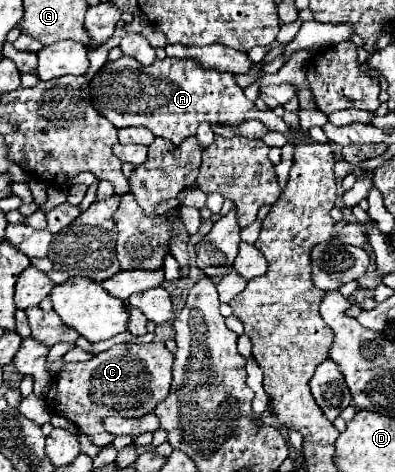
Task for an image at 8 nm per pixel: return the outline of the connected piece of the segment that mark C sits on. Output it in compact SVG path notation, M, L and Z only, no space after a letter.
M115 344L111 350L93 356L87 362L67 364L53 380L45 402L51 412L67 416L79 430L93 438L97 446L107 446L113 436L103 428L101 420L107 416L141 418L155 410L167 398L171 388L173 352L165 344Z

